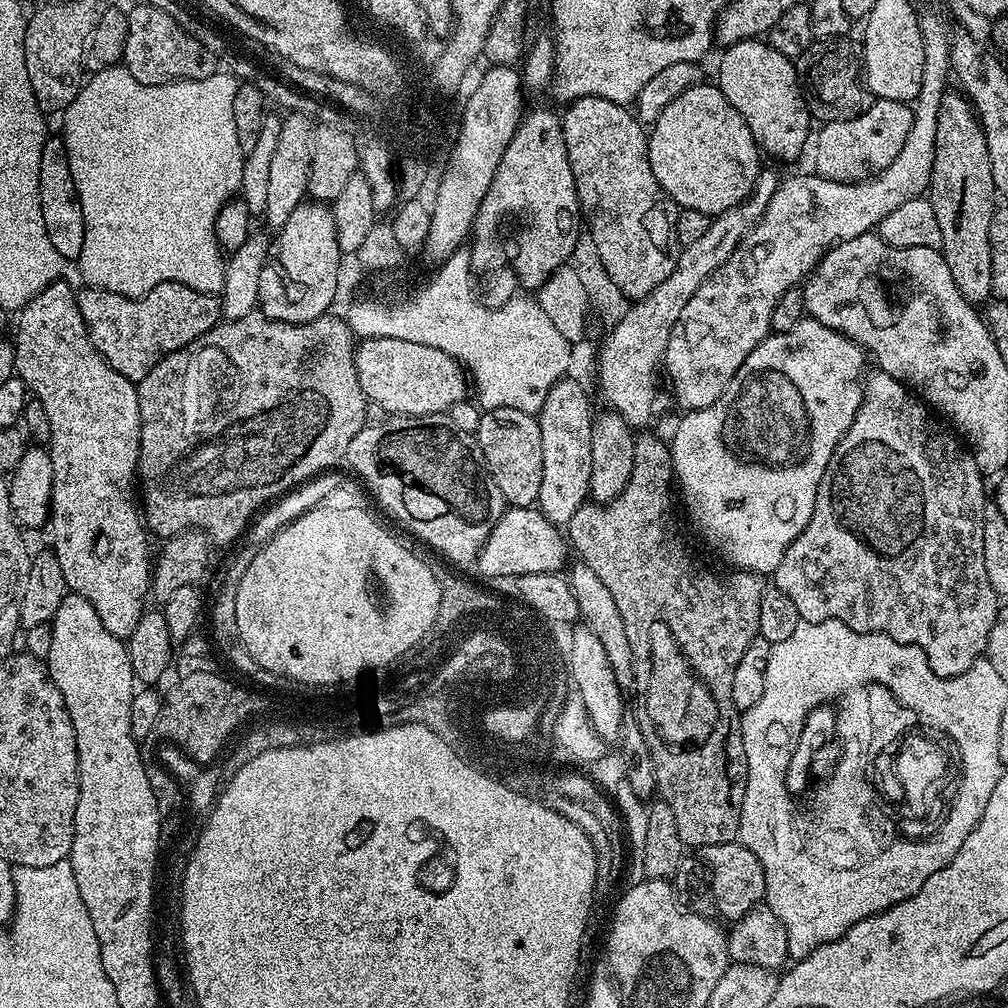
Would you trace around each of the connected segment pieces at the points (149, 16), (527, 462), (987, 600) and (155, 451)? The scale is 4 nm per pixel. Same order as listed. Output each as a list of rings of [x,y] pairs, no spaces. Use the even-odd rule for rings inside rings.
[[[140,2],[137,8],[129,7],[128,34],[122,64],[138,82],[146,86],[158,86],[174,80],[201,80],[217,75],[218,58],[198,38],[194,38],[170,14]]]
[[[489,408],[481,411],[474,433],[488,473],[502,490],[505,505],[514,508],[533,507],[542,490],[542,430],[533,413],[513,408]]]
[[[879,370],[870,372],[867,373],[868,380],[866,376],[862,384],[862,399],[856,417],[838,442],[822,474],[822,482],[818,486],[818,498],[814,502],[814,514],[810,514],[810,522],[806,522],[806,530],[802,530],[802,534],[798,534],[794,542],[790,542],[786,554],[782,554],[782,560],[778,562],[774,573],[776,579],[774,587],[794,602],[801,620],[810,622],[837,620],[859,632],[881,632],[903,644],[918,646],[923,652],[928,653],[930,670],[934,670],[934,674],[942,677],[957,676],[970,670],[972,663],[985,655],[990,638],[990,626],[994,626],[994,618],[1002,607],[1001,597],[990,586],[985,571],[985,559],[982,556],[986,480],[978,470],[971,451],[933,415],[927,404],[917,399],[905,385],[890,374]]]
[[[255,310],[244,318],[216,324],[194,342],[166,354],[148,371],[146,378],[138,381],[136,389],[141,422],[138,480],[139,483],[144,483],[142,519],[149,533],[157,532],[160,538],[167,538],[189,530],[199,530],[213,545],[232,544],[245,535],[246,529],[265,505],[291,492],[305,481],[335,469],[335,464],[347,457],[350,442],[354,442],[354,438],[363,430],[369,419],[370,401],[358,382],[357,337],[352,335],[352,328],[348,325],[347,319],[340,317],[339,320],[332,315],[325,314],[314,318],[314,322],[305,324],[291,324],[272,320],[263,312]]]

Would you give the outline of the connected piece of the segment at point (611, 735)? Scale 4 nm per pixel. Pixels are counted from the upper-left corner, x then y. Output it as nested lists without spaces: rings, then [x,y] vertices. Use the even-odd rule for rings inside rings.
[[[576,626],[571,629],[572,645],[568,648],[566,672],[570,677],[571,687],[575,695],[582,698],[582,706],[586,706],[586,714],[594,726],[594,730],[605,742],[616,742],[620,739],[620,728],[624,725],[624,696],[622,686],[616,681],[614,670],[610,666],[610,658],[606,658],[606,649],[602,642],[594,638],[589,628]]]

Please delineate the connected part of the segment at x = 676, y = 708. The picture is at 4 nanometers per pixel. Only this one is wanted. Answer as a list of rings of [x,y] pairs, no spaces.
[[[637,435],[635,441],[634,468],[630,470],[630,482],[626,482],[622,494],[608,504],[585,502],[569,518],[566,536],[571,551],[575,555],[577,552],[583,564],[598,574],[618,608],[636,612],[636,616],[644,616],[649,623],[664,620],[664,624],[672,624],[672,628],[676,628],[676,652],[688,648],[688,660],[680,660],[680,664],[656,664],[656,676],[646,676],[648,689],[644,692],[642,712],[652,712],[652,720],[656,720],[656,728],[660,728],[660,736],[648,745],[659,799],[665,800],[674,813],[682,844],[699,850],[704,846],[730,843],[740,835],[748,767],[742,746],[741,713],[732,701],[730,685],[734,682],[738,658],[742,658],[746,646],[750,646],[759,633],[759,606],[766,584],[755,572],[732,570],[729,576],[719,576],[696,565],[695,558],[688,556],[683,538],[671,528],[674,477],[669,445],[656,436]]]

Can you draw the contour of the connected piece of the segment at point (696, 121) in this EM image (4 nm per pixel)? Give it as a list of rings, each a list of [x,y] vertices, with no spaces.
[[[701,82],[686,90],[686,94],[678,94],[678,98],[674,98],[674,102],[660,112],[647,138],[650,170],[654,170],[654,178],[658,178],[662,190],[666,190],[666,194],[670,194],[673,202],[681,208],[702,210],[702,214],[715,218],[721,212],[741,204],[756,185],[762,167],[762,149],[756,143],[754,134],[750,134],[746,118],[742,118],[742,114],[730,106],[726,94],[722,94],[715,83]]]

